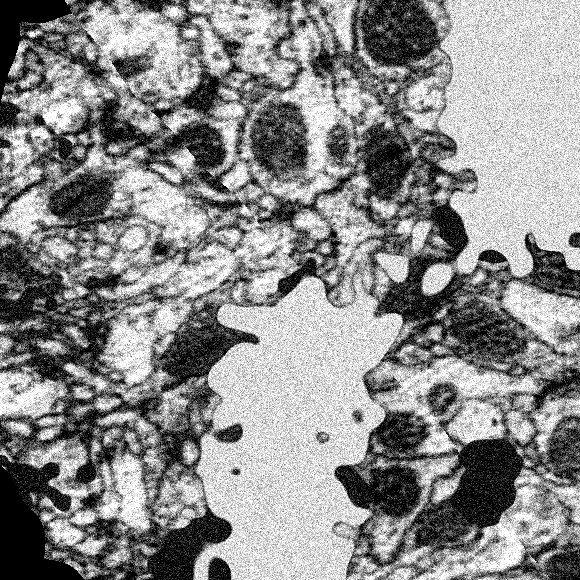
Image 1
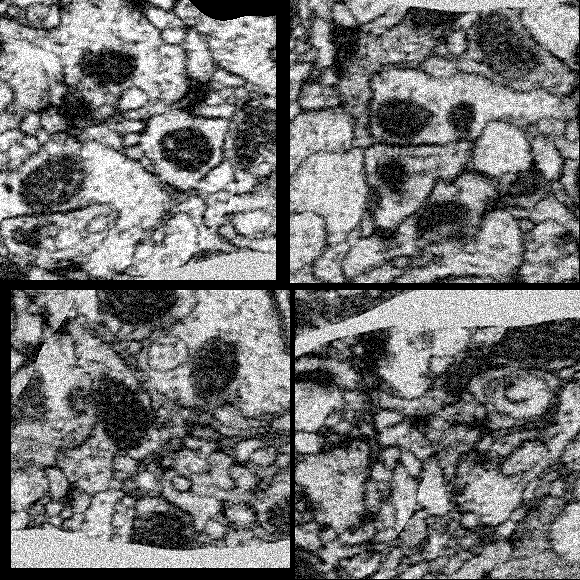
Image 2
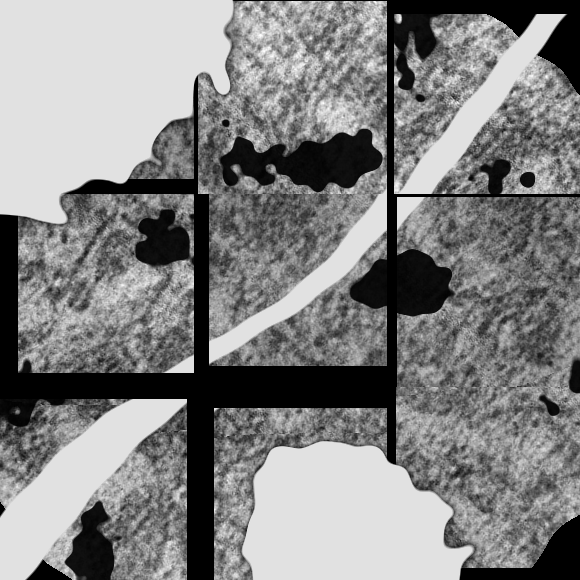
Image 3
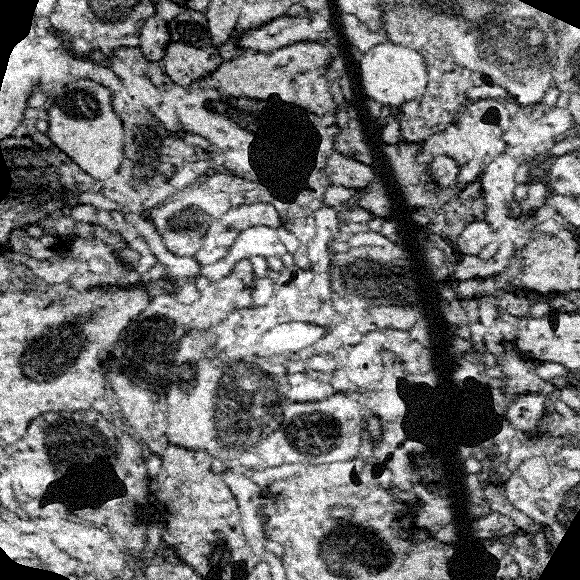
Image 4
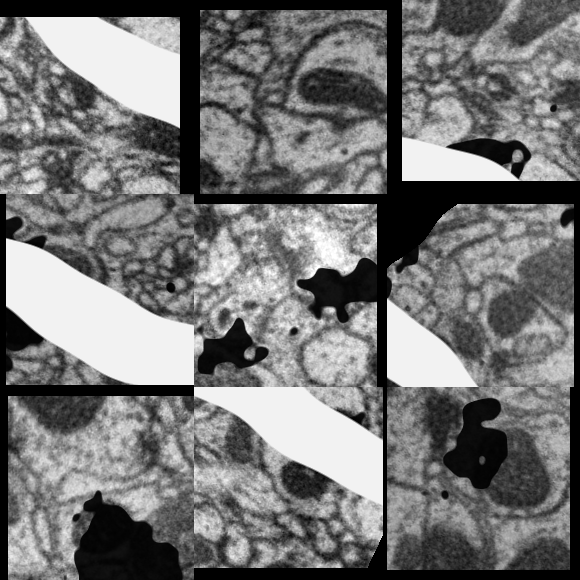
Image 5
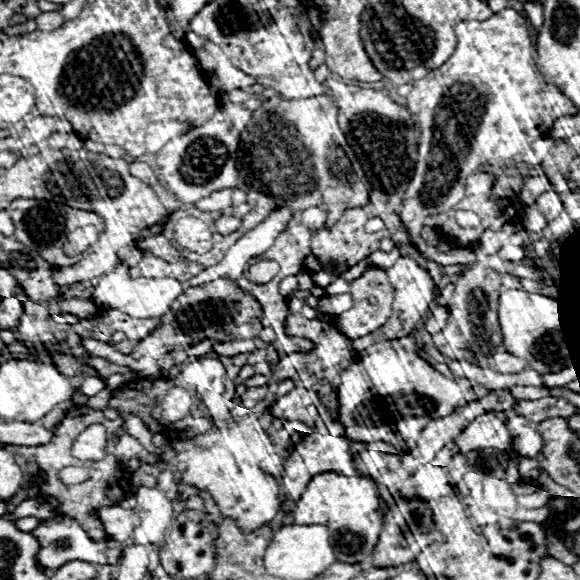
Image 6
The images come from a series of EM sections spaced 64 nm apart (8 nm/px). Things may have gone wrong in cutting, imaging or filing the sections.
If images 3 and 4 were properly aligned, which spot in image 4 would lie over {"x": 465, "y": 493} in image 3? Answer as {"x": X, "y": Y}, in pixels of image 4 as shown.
{"x": 144, "y": 478}

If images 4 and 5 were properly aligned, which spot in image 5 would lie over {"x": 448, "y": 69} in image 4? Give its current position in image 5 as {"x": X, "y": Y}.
{"x": 277, "y": 367}

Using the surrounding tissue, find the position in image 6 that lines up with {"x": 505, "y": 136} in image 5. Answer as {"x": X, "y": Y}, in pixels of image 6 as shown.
{"x": 470, "y": 282}

